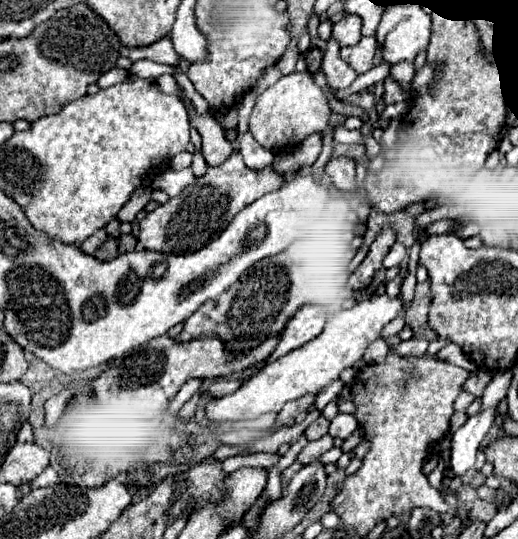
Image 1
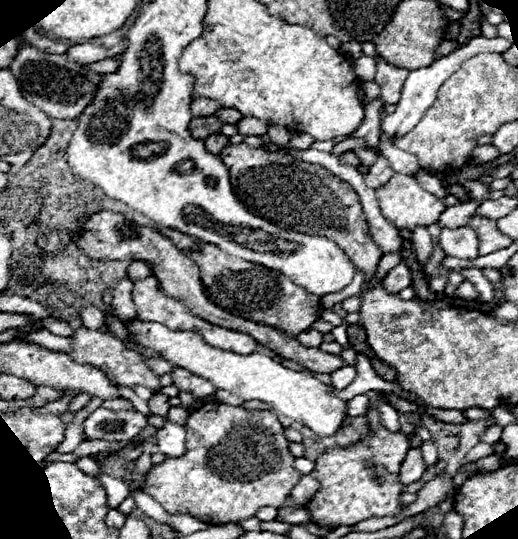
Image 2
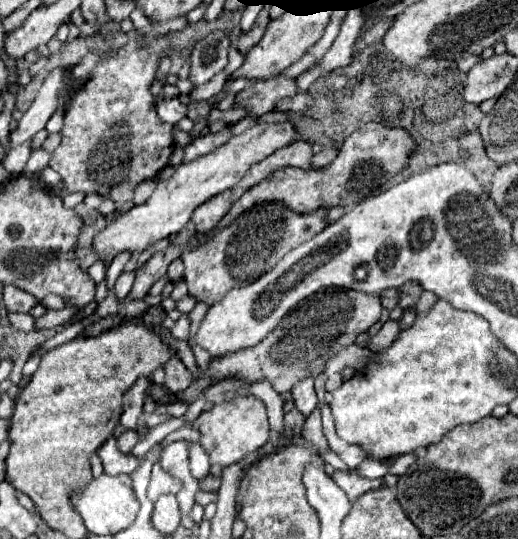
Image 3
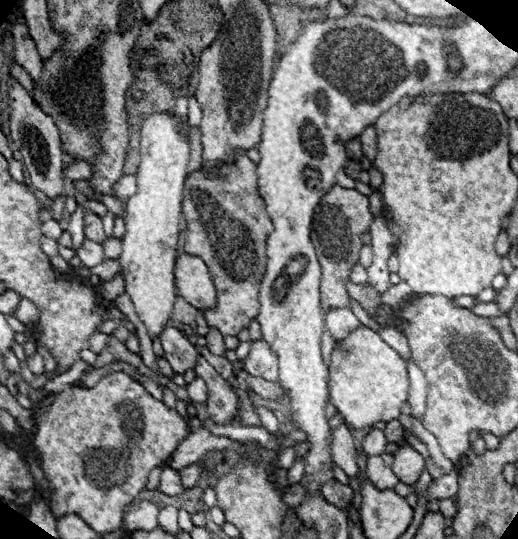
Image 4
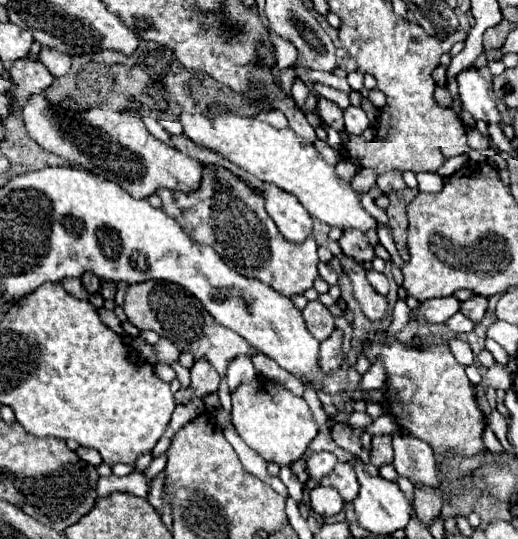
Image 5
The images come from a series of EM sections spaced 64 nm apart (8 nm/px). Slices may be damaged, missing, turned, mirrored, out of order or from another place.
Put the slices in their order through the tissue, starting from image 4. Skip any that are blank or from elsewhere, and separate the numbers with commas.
4, 5, 1, 3, 2

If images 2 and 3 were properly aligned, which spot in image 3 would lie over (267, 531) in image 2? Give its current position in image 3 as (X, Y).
(33, 138)

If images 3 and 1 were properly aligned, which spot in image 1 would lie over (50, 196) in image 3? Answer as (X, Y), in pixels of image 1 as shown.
(468, 343)

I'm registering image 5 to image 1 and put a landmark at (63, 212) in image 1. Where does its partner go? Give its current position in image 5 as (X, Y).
(47, 324)

